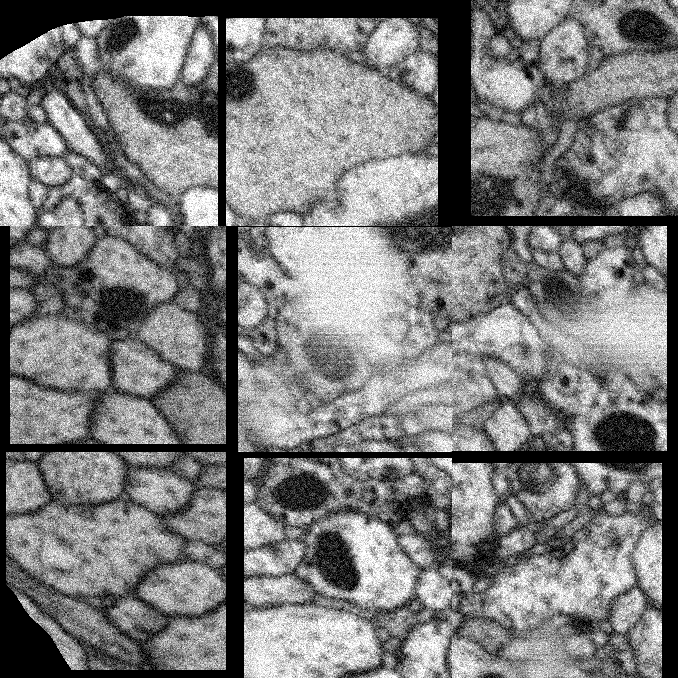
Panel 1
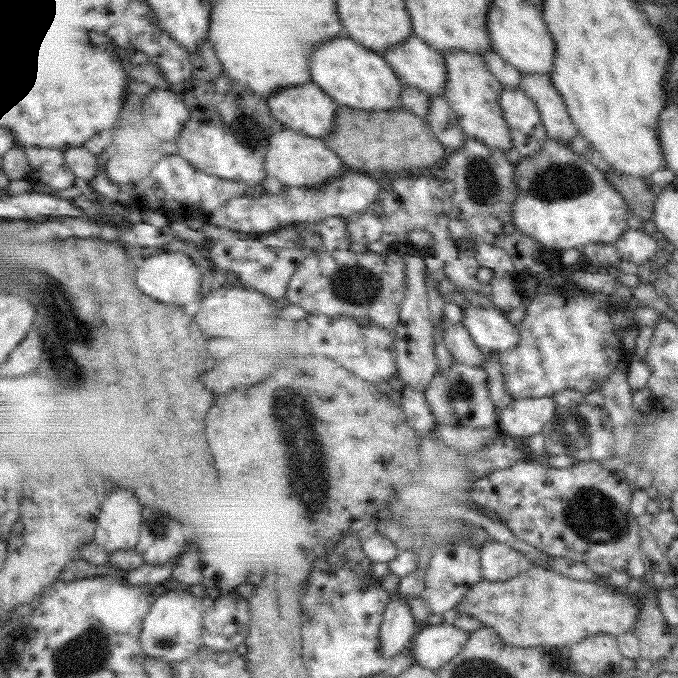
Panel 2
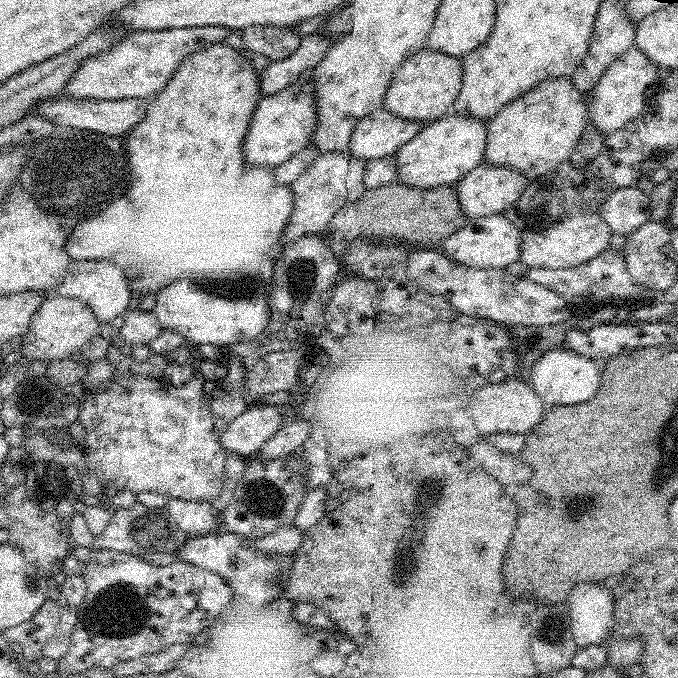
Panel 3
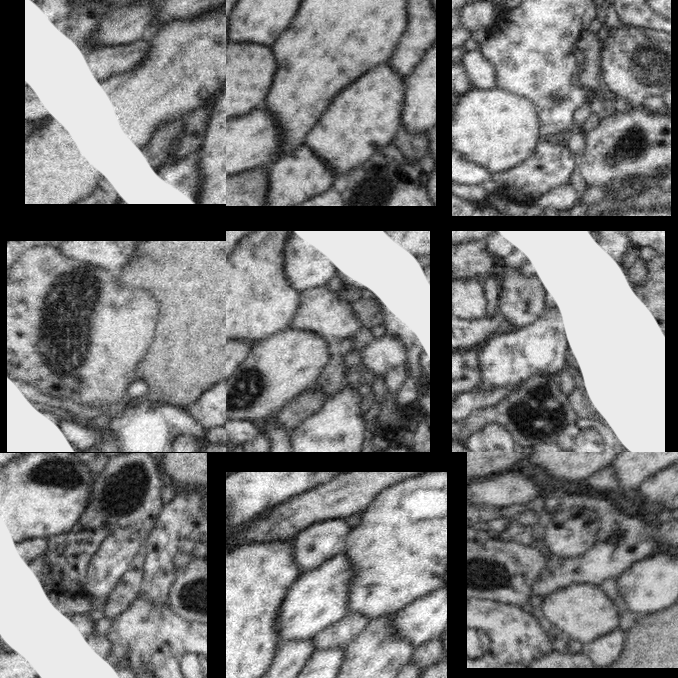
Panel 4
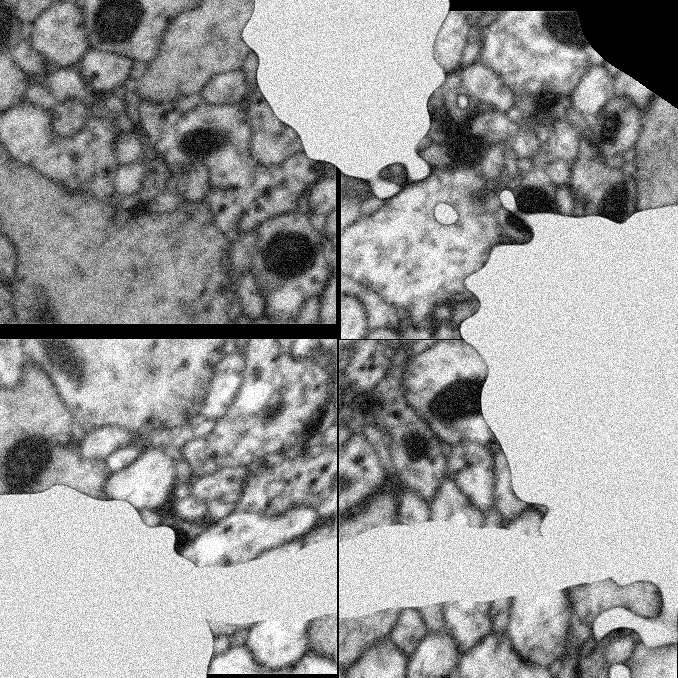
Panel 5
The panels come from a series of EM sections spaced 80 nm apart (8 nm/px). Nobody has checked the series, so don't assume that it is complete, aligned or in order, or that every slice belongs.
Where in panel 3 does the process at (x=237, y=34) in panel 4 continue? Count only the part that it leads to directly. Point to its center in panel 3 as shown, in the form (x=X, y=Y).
(x=467, y=14)

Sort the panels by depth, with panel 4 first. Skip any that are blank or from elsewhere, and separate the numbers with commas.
4, 1, 2, 3, 5

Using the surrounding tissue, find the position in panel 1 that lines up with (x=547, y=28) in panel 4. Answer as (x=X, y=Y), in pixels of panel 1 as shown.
(x=562, y=582)

